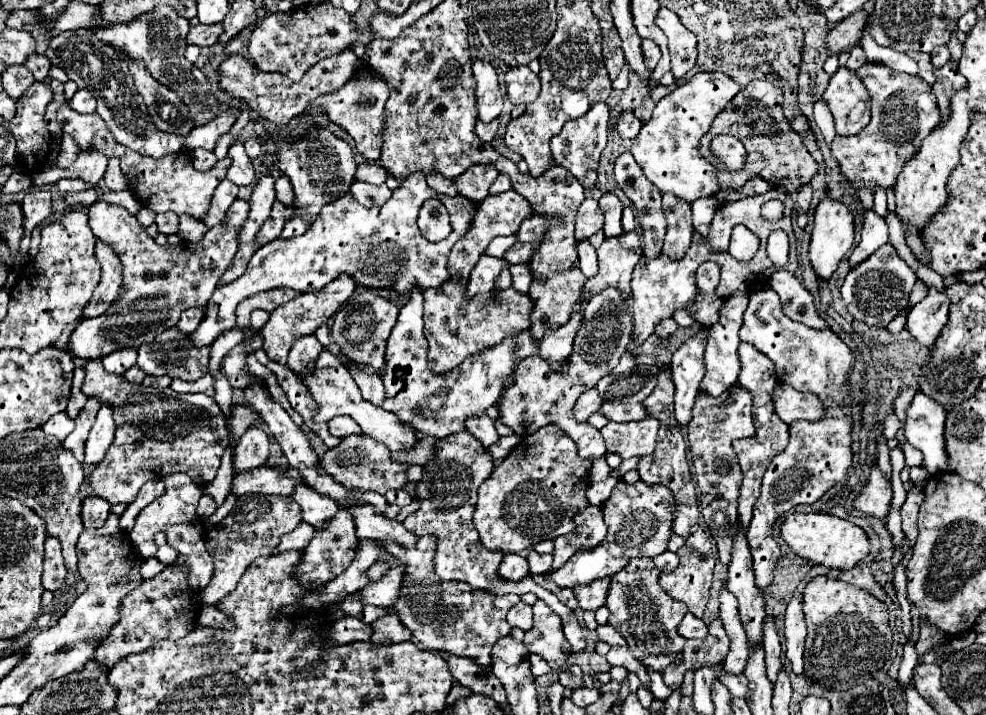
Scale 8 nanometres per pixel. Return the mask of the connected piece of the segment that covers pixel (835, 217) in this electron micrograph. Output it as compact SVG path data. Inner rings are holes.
M823 196L815 210L815 226L813 226L813 234L811 234L811 246L809 246L809 260L819 278L829 280L831 274L837 270L839 260L853 246L853 230L855 230L853 214L849 212L847 204L833 200L829 196Z

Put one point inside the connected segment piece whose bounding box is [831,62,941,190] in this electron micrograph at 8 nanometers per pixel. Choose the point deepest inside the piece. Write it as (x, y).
(903, 111)

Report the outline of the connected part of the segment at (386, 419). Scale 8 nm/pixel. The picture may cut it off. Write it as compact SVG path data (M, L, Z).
M323 350L321 356L315 360L313 372L307 372L305 376L297 376L297 378L309 388L309 394L317 402L317 412L315 412L313 420L317 420L319 424L321 422L329 422L331 418L341 416L341 414L351 416L361 426L363 434L367 434L367 436L383 442L391 452L411 450L419 442L417 440L417 434L413 432L413 428L409 428L407 424L401 424L397 420L397 416L393 416L393 412L387 412L383 408L377 408L377 406L369 404L367 400L363 400L363 396L361 396L357 384L355 384L355 380L345 370L345 366L339 362L339 358L333 356L331 352Z

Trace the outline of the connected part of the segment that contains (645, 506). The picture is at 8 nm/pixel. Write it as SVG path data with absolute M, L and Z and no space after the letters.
M619 480L601 508L607 524L605 540L591 552L573 554L559 570L547 572L544 577L549 582L555 582L559 588L575 588L619 572L631 558L655 558L657 554L667 552L669 538L673 536L673 494L669 494L667 488L661 484L657 488L649 488L643 480L635 484Z

